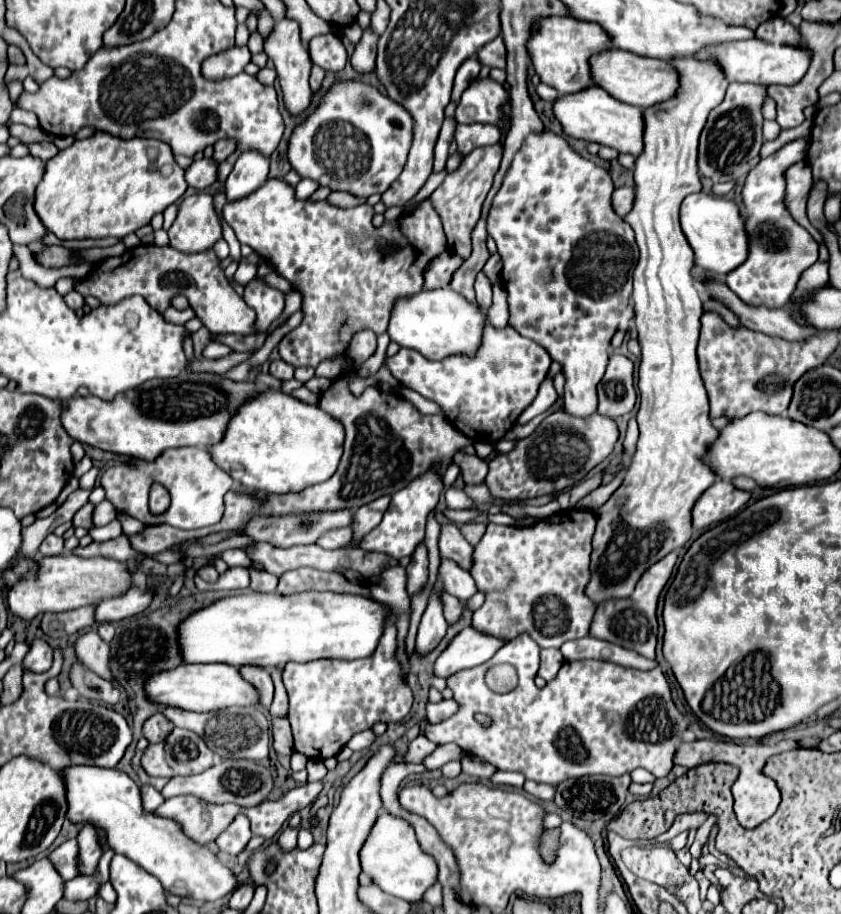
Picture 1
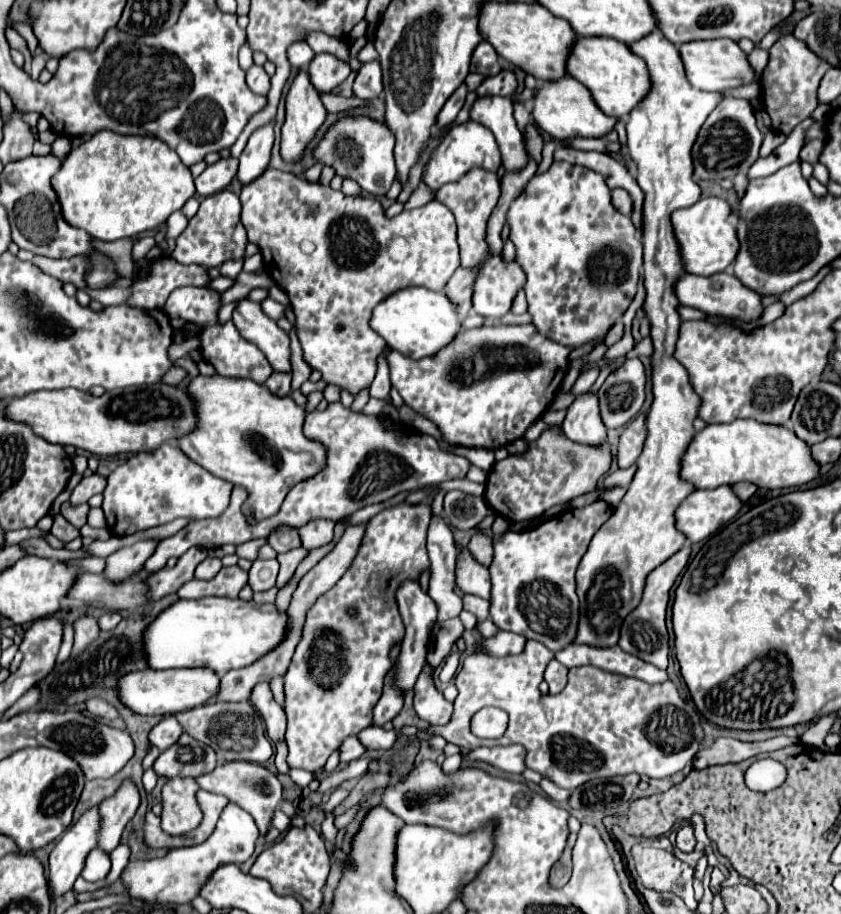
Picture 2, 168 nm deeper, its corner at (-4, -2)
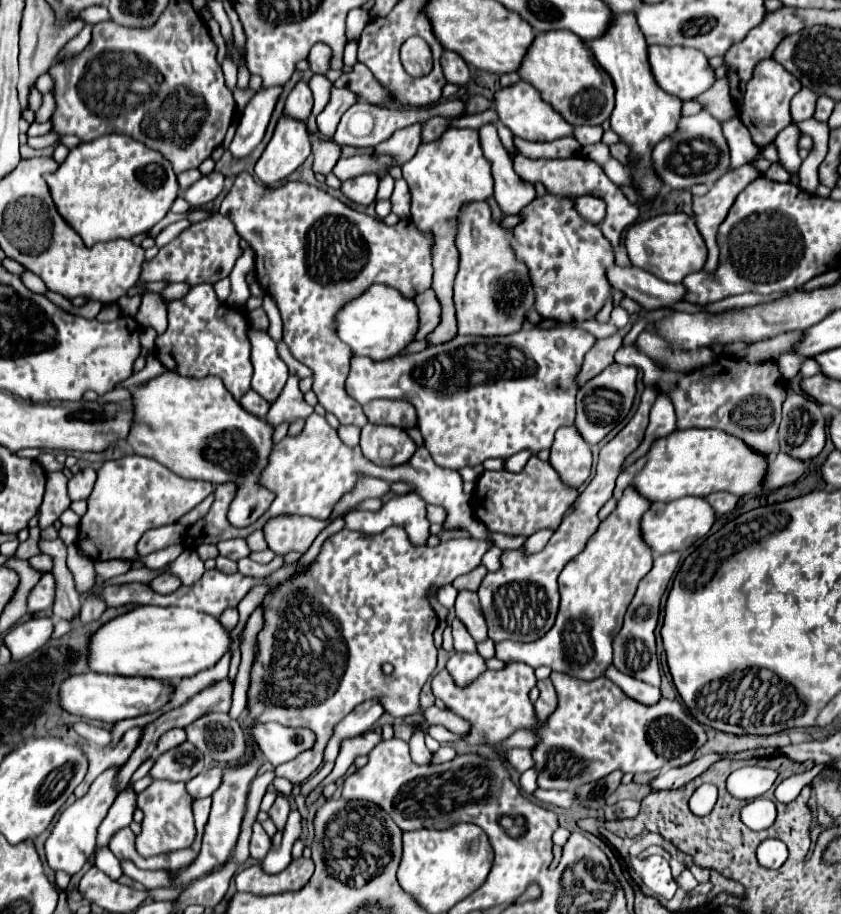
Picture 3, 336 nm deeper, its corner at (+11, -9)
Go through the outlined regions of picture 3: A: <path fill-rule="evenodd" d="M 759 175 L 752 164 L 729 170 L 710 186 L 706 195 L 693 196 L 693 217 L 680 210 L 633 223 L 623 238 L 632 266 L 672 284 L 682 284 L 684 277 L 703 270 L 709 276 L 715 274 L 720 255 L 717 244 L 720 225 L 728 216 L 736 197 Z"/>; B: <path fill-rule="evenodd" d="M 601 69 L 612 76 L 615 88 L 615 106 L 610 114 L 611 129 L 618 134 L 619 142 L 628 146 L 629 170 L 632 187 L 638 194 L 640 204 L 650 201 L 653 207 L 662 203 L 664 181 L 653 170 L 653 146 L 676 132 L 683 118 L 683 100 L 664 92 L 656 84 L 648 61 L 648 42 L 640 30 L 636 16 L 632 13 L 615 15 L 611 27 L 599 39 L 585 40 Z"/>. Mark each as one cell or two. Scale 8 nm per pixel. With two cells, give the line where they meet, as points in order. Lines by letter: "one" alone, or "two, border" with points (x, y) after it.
A: two, border (694, 215), (695, 224), (707, 249), (707, 258), (703, 265), (704, 269)
B: one

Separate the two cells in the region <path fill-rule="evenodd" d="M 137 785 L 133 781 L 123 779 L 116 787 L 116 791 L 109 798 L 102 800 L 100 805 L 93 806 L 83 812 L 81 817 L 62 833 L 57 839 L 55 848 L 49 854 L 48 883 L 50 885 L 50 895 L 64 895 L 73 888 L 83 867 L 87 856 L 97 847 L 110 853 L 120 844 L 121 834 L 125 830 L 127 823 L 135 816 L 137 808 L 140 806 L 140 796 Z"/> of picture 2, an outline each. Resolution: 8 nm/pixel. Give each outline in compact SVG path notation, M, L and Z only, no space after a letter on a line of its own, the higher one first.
M128 778L120 781L113 795L102 800L102 830L99 832L98 848L110 853L119 846L121 834L140 806L139 794L137 785Z
M100 805L93 806L83 812L81 817L62 833L57 839L55 848L49 854L48 883L50 885L50 895L64 895L73 888L75 879L77 879L83 867L87 856L92 850L98 847L99 832L102 830L102 815L100 814Z

